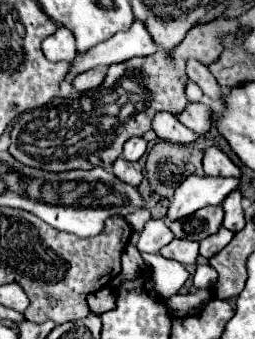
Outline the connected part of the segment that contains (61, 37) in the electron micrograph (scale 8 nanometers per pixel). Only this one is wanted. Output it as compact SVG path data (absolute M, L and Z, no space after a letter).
M59 26L53 36L47 36L43 40L43 54L47 56L47 60L55 60L55 62L67 60L67 62L71 62L77 56L73 32L69 32L65 26Z

